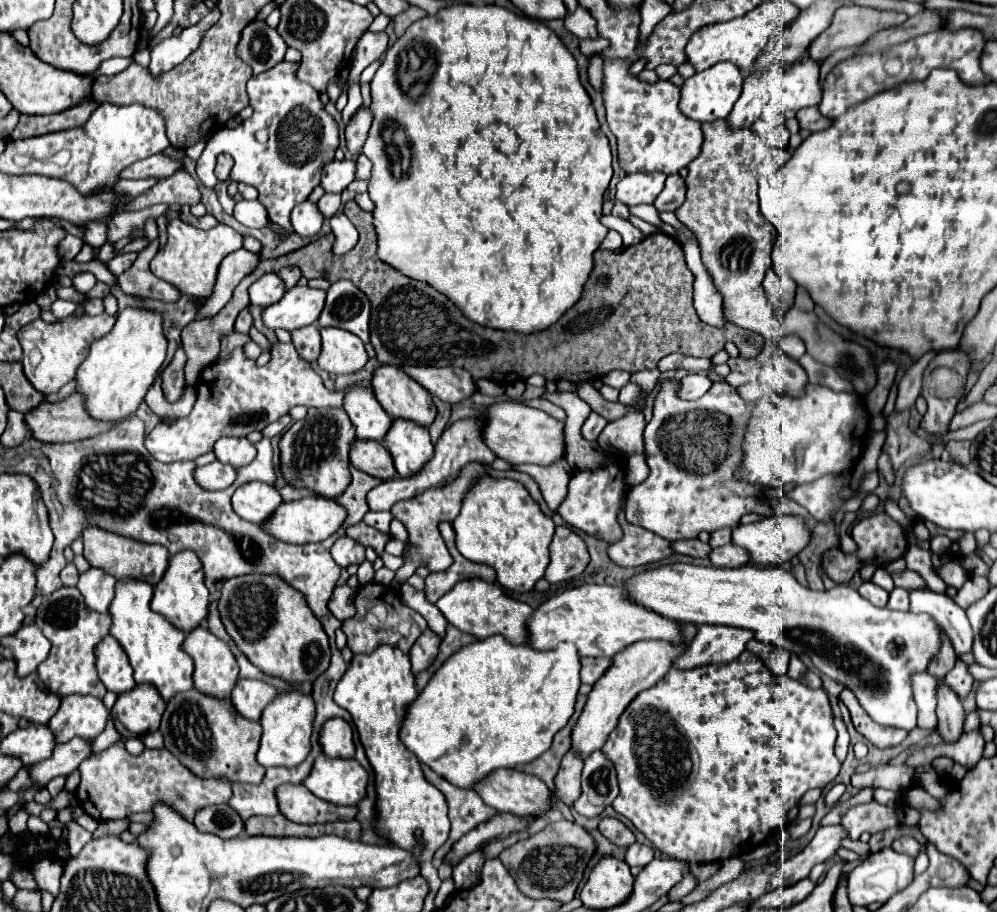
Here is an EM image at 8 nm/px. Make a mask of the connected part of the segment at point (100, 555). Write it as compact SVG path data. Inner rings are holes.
M95 526L83 530L83 544L85 544L85 550L83 550L85 560L91 566L115 576L117 580L133 578L133 580L145 580L151 586L157 586L157 582L161 582L165 576L165 568L169 568L169 552L165 550L165 546L143 544L137 540L129 540L129 538L105 532Z

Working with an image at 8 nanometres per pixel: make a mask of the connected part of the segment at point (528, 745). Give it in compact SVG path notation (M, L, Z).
M503 636L475 640L451 654L419 696L407 704L399 734L401 742L451 784L471 788L497 768L527 764L549 750L555 732L573 716L579 692L579 668L577 650L569 642L561 642L553 650L535 650L527 644L509 644Z

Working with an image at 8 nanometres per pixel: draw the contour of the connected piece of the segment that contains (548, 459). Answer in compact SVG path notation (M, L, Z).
M497 402L483 412L487 418L485 424L485 442L489 448L511 464L539 464L551 466L565 458L567 444L565 444L565 422L557 420L543 410L531 408L523 402Z

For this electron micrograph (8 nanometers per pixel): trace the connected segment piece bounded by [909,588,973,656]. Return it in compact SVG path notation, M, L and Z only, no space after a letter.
M915 588L909 590L911 598L911 612L913 614L929 614L951 638L957 656L971 650L973 644L973 632L969 626L969 620L965 616L965 610L947 594L933 592L929 588Z

